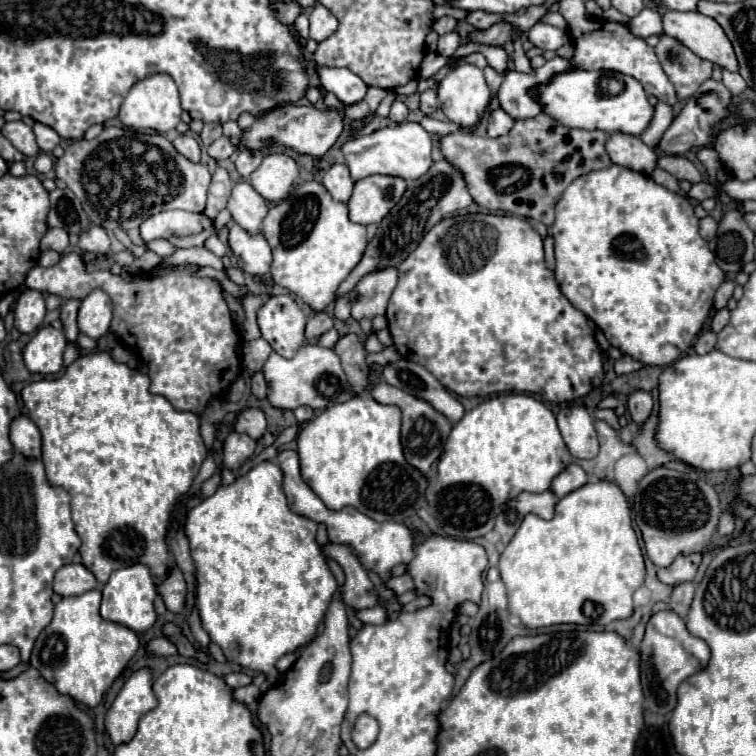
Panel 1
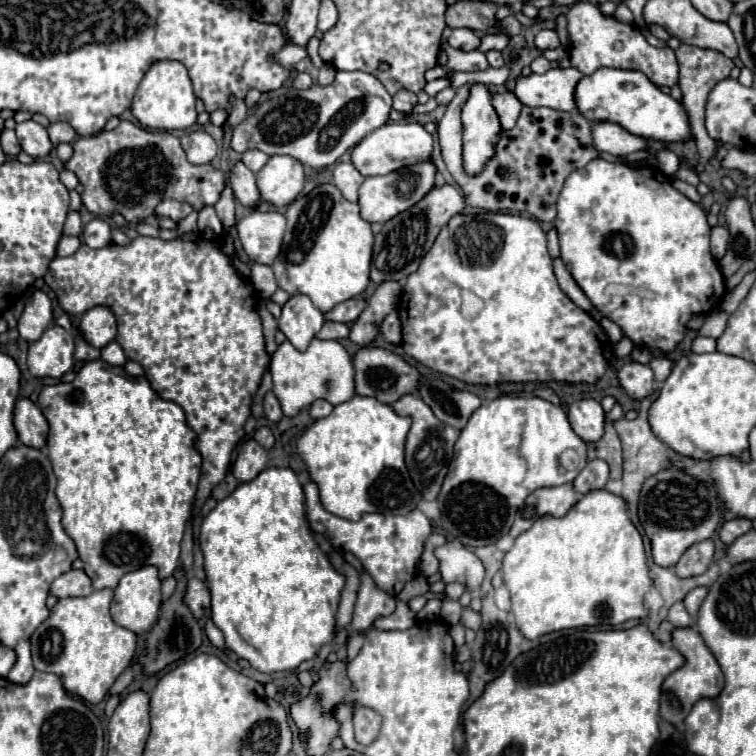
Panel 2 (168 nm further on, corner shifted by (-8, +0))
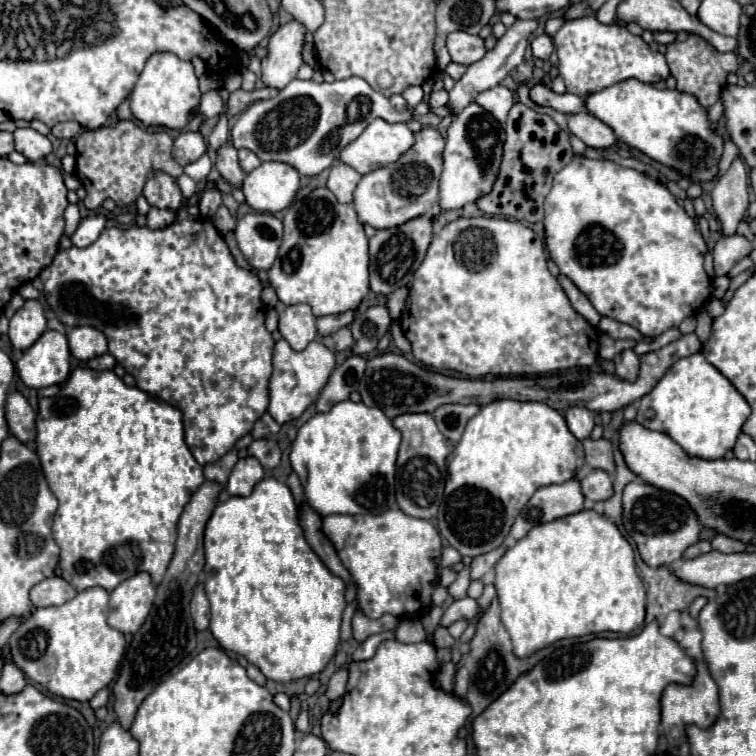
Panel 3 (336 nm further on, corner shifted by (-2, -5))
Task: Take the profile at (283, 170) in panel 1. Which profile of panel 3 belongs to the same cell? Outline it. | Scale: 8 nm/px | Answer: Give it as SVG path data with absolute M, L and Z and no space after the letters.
M262 162L246 174L242 192L246 204L258 212L280 212L288 208L298 192L298 170L284 162Z

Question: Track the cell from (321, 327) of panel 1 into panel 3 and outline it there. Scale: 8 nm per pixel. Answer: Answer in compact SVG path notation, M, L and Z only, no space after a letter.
M340 328L334 334L320 336L320 342L324 342L324 346L328 346L330 350L342 352L342 350L348 350L352 346L352 332L348 328Z

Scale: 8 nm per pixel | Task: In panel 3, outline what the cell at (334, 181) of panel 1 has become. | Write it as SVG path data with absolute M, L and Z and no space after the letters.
M340 162L340 164L330 168L330 176L328 176L328 184L326 186L340 202L350 204L358 182L360 182L360 174L356 170L352 170L350 166Z

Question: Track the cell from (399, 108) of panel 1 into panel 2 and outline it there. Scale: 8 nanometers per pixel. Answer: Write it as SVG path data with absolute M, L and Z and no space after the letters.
M400 89L396 95L394 95L394 109L400 111L400 113L408 113L412 111L412 107L418 103L416 99L416 93L408 91L408 89Z

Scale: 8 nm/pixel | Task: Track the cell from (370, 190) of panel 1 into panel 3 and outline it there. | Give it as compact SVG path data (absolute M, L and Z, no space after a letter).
M424 128L416 134L416 144L408 150L396 164L378 168L358 182L354 190L354 208L358 212L360 224L370 224L372 228L394 228L416 216L430 212L432 204L438 200L438 180L442 174L442 152L444 138L434 128Z

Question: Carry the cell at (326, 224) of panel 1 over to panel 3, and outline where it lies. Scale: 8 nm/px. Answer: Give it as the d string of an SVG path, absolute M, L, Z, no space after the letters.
M316 188L306 198L292 202L284 214L284 238L280 252L272 268L268 270L270 286L276 290L278 298L286 304L308 304L316 316L340 314L358 308L362 298L368 294L368 238L362 224L356 218L352 204L342 204L328 188Z

